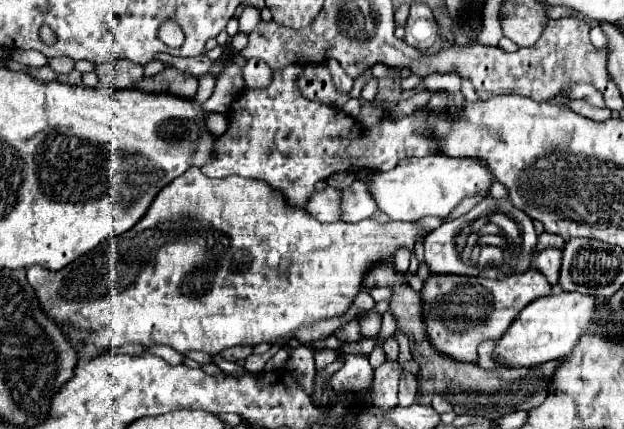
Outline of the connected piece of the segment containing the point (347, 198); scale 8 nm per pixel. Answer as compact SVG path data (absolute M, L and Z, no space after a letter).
M359 171L359 177L351 187L343 191L341 201L341 219L347 223L357 223L361 219L371 217L377 211L377 203L373 203L373 195L369 195L369 187L365 187L365 179L375 171Z

